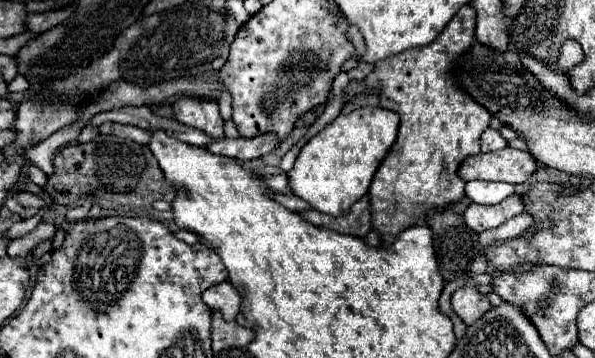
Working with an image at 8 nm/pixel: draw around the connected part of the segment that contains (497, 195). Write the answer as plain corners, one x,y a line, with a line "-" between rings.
472,180
466,184
466,196
476,204
498,204
514,194
514,186
506,182
488,182
488,180

